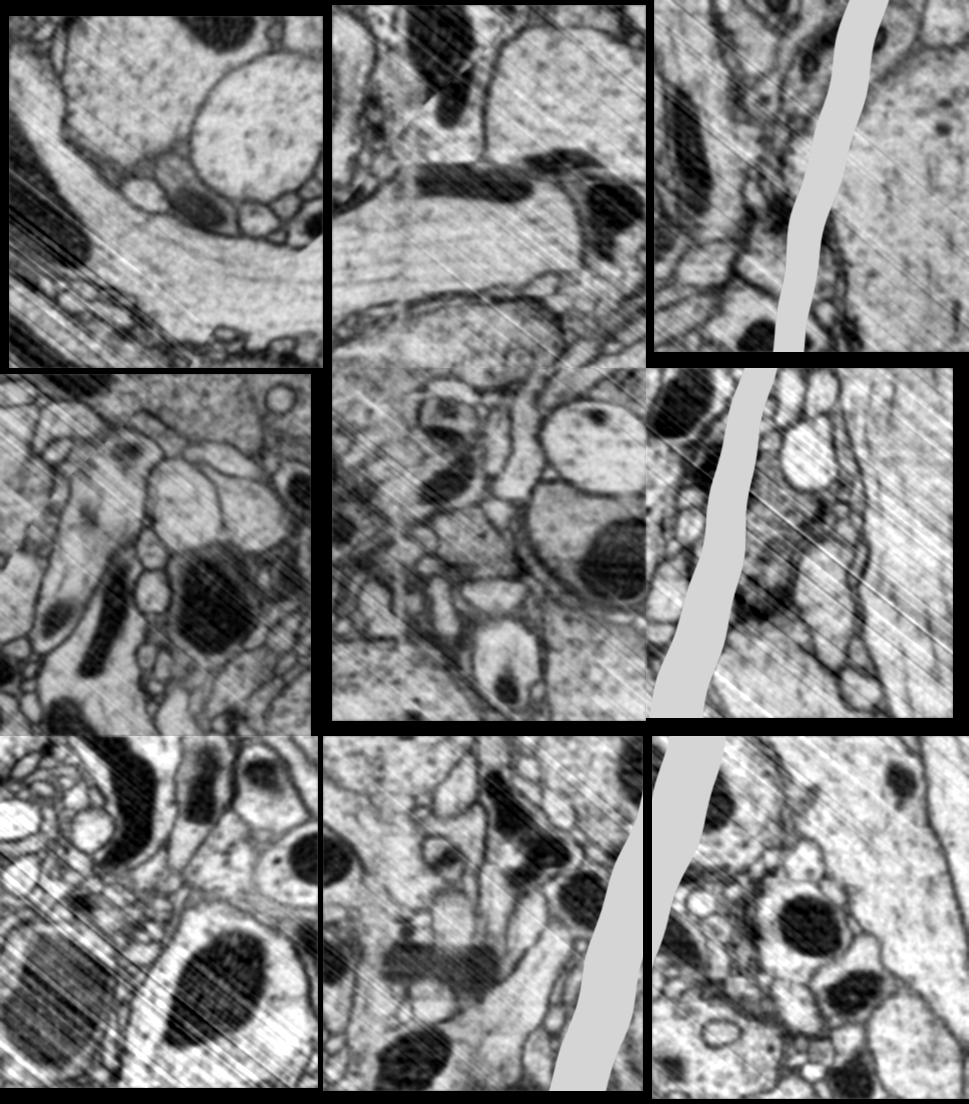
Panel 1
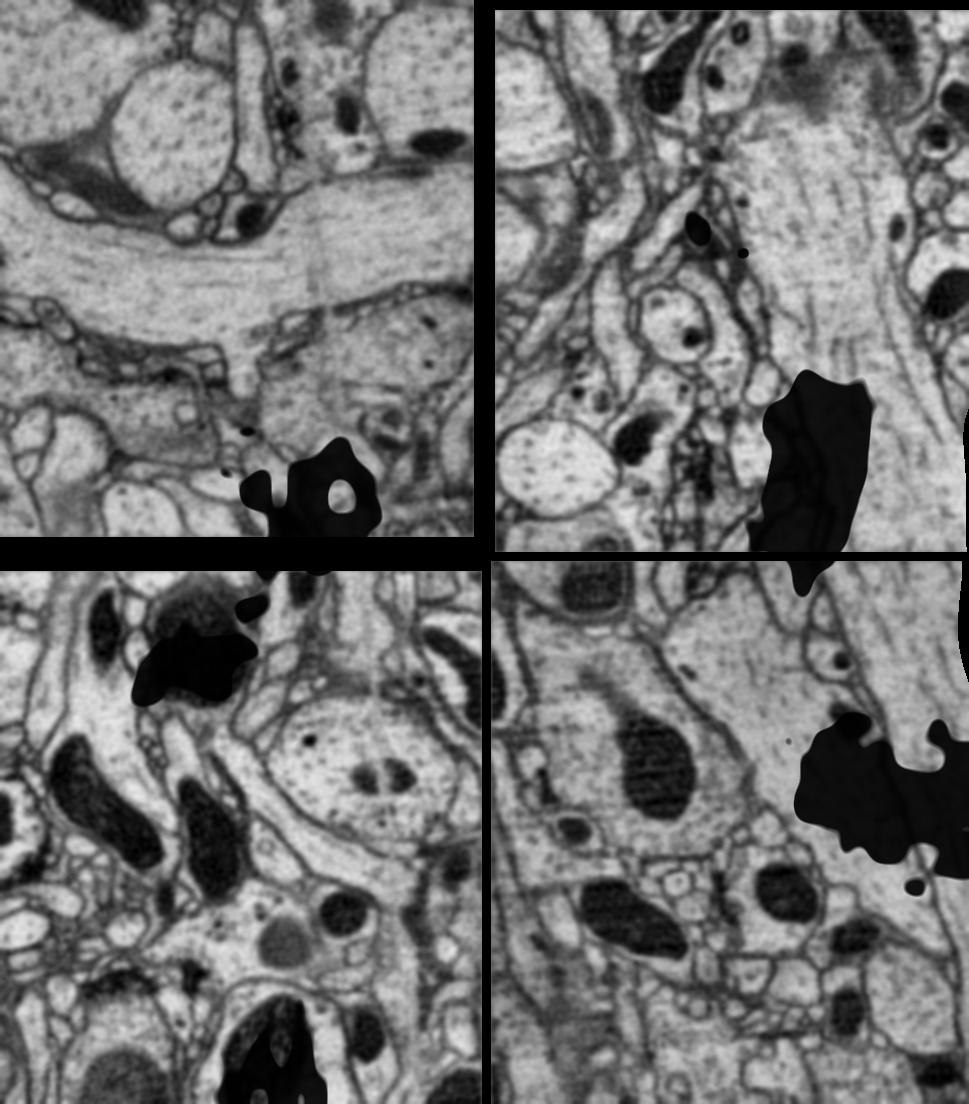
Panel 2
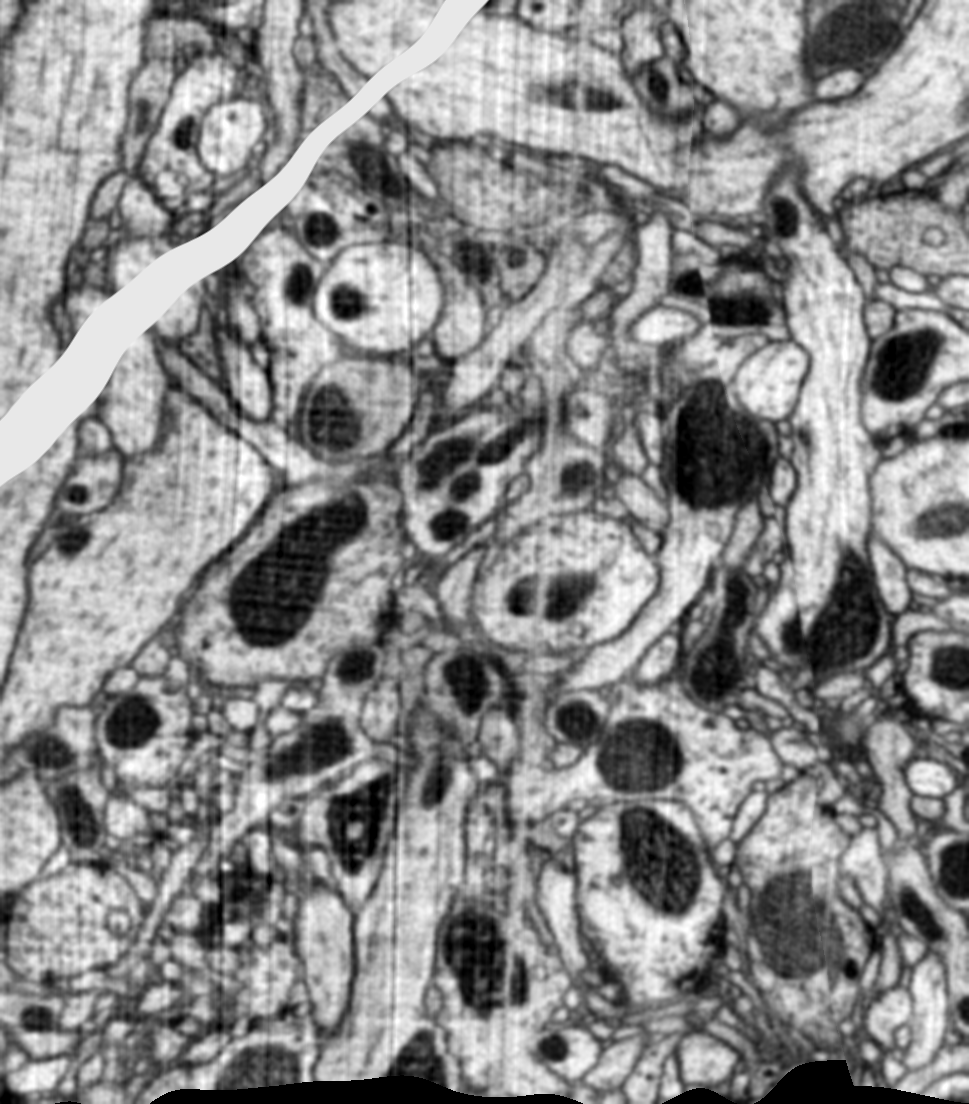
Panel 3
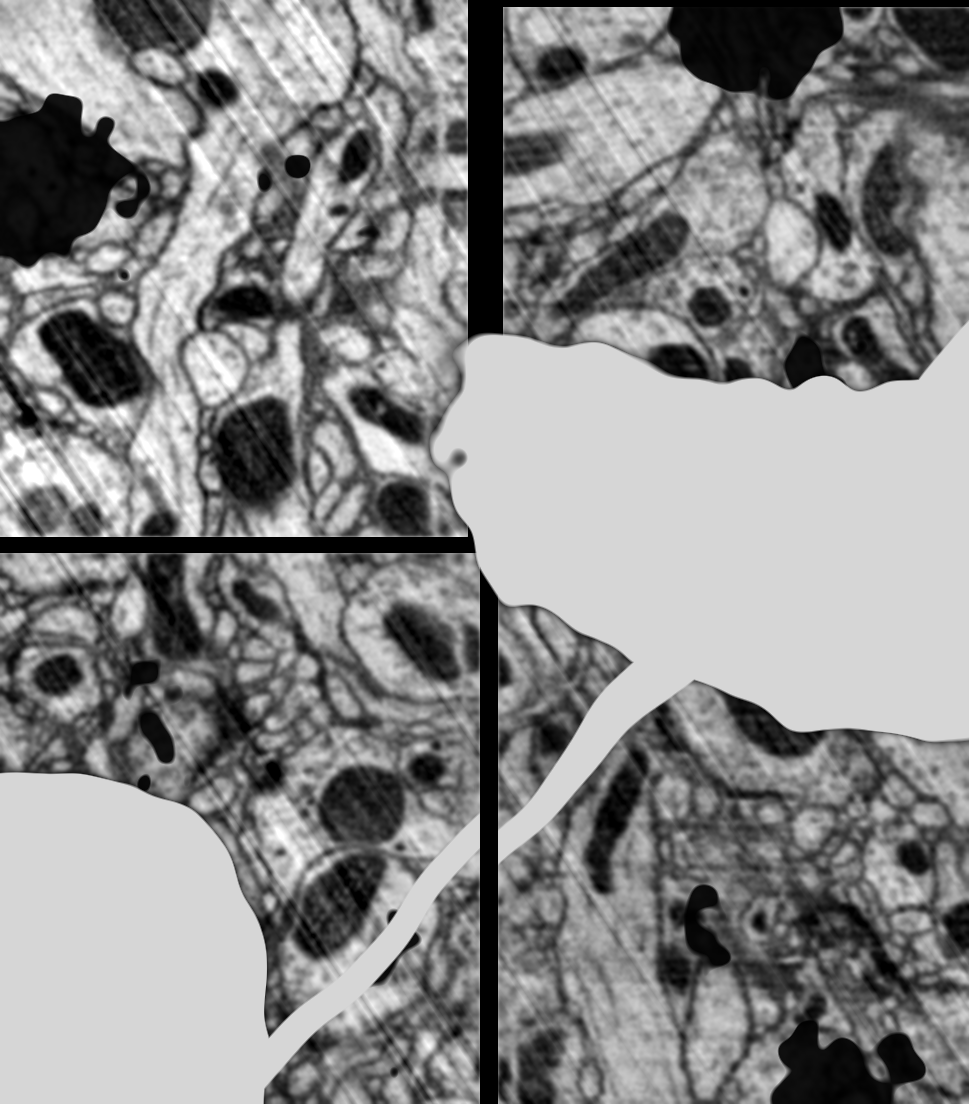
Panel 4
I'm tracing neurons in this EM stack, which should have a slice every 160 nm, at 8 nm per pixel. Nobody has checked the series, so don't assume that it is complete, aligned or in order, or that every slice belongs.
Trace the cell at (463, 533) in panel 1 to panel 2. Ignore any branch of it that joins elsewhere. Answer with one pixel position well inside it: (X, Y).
(437, 577)

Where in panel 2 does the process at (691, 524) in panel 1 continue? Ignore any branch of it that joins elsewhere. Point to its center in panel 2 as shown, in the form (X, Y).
(685, 502)

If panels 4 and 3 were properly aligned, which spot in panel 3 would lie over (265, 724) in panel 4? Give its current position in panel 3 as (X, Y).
(743, 678)

